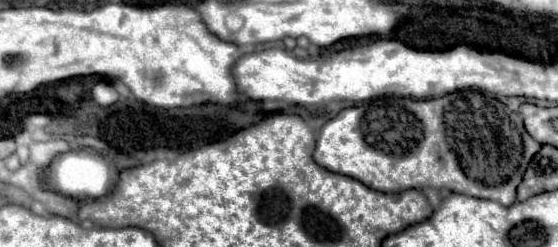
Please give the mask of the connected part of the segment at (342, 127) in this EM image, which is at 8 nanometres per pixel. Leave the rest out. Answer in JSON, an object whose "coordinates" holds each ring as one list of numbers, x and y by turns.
{"coordinates":[[455,91,435,99,381,97,371,103,347,107,321,127,313,159,329,171,359,179,363,185,383,193,405,191,409,187,435,187,513,205,515,189,539,149,541,145,525,131,521,115,507,109,499,99,479,91]]}

